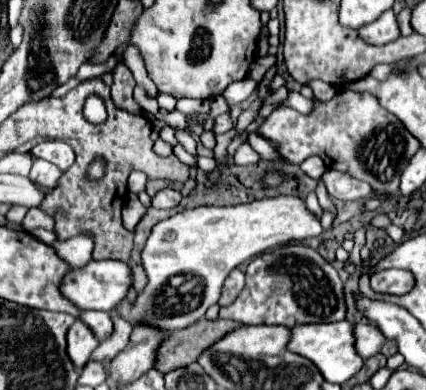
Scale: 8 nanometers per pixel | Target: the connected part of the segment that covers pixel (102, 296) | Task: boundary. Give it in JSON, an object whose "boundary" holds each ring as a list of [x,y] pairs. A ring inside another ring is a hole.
{"boundary":[[[90,260],[86,266],[70,270],[68,276],[64,276],[64,280],[60,282],[60,294],[72,304],[76,304],[76,308],[80,310],[112,310],[124,300],[130,284],[132,276],[126,262]]]}

